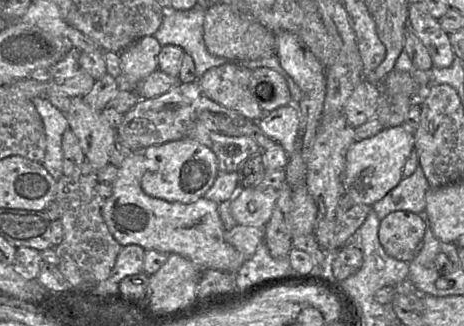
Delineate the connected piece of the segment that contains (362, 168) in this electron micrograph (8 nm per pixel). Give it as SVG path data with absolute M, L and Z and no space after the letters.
M403 125L385 128L372 138L354 142L345 156L344 196L353 203L372 206L403 179L403 167L413 150L414 132Z

